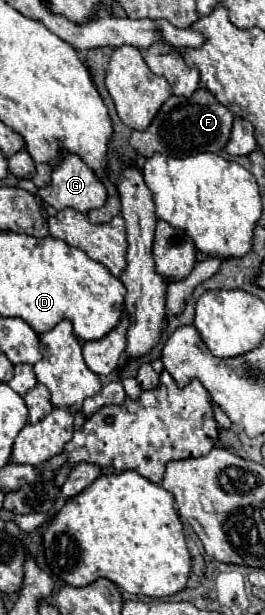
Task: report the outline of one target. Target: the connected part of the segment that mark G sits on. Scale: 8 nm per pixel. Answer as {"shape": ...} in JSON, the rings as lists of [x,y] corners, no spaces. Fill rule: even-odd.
{"shape":[[[69,153],[51,175],[51,185],[39,189],[39,195],[51,207],[77,209],[87,213],[99,209],[107,201],[107,189],[93,169],[75,153]]]}

